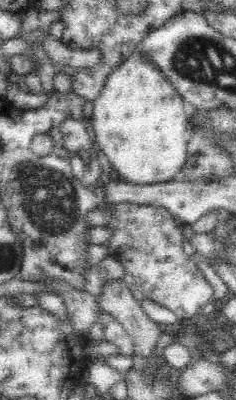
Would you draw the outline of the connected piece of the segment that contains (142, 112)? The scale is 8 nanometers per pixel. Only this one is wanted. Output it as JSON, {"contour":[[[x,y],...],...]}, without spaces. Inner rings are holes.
{"contour":[[[133,51],[111,69],[105,86],[92,101],[90,119],[96,143],[112,164],[116,178],[145,185],[179,177],[187,160],[189,107],[177,93],[167,75],[146,55]]]}

